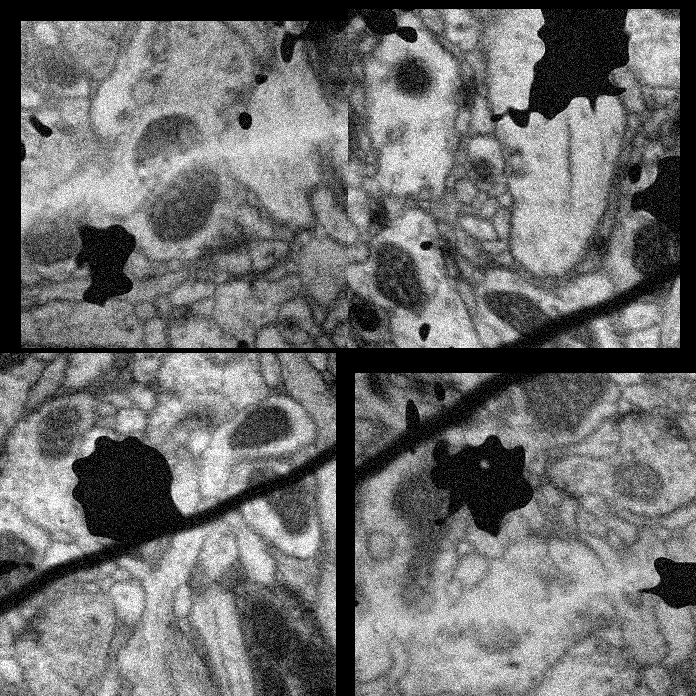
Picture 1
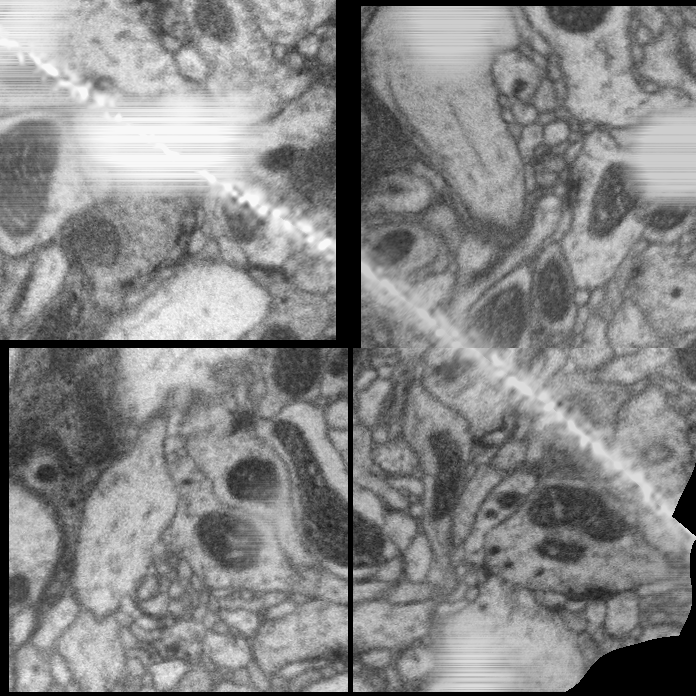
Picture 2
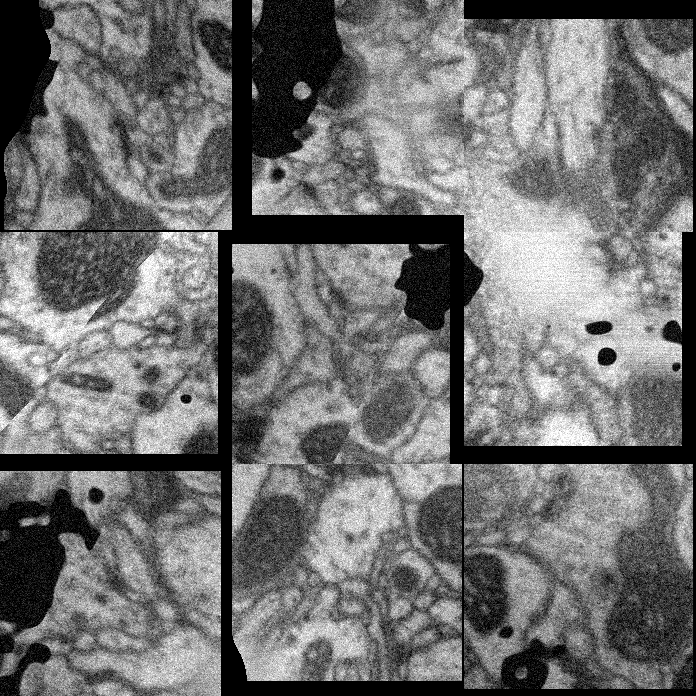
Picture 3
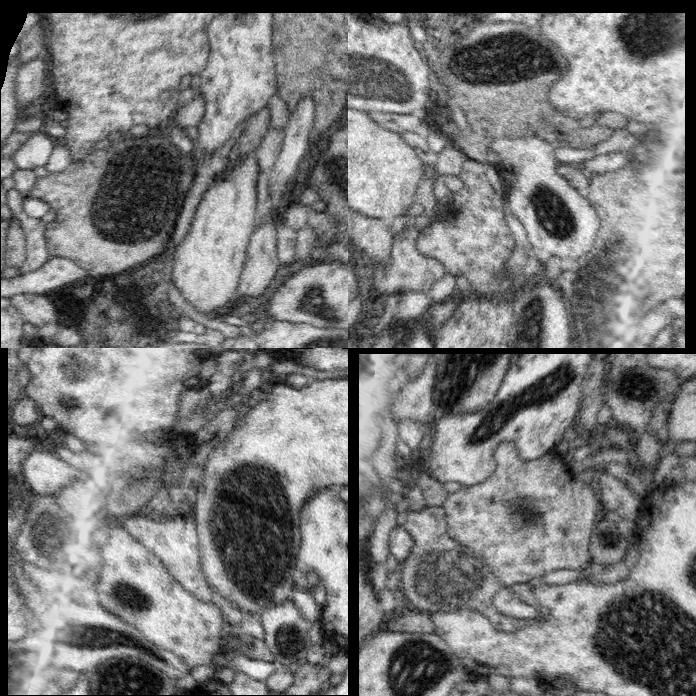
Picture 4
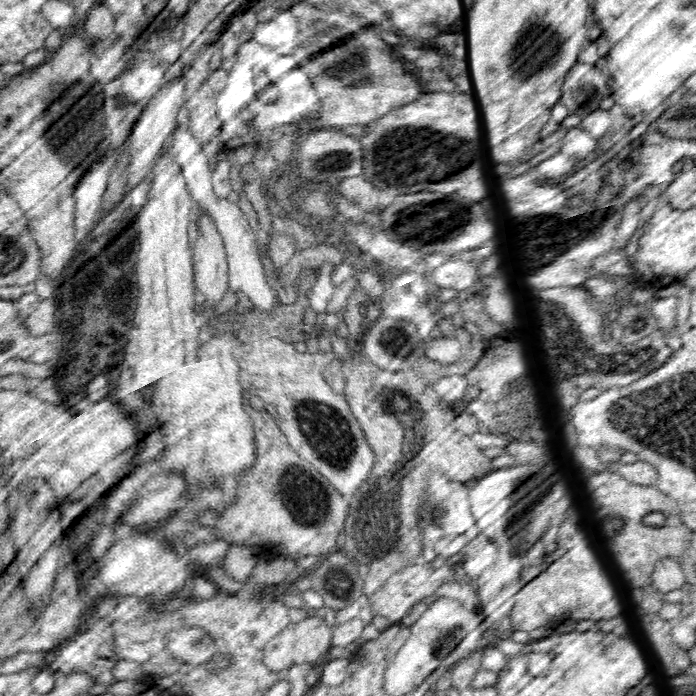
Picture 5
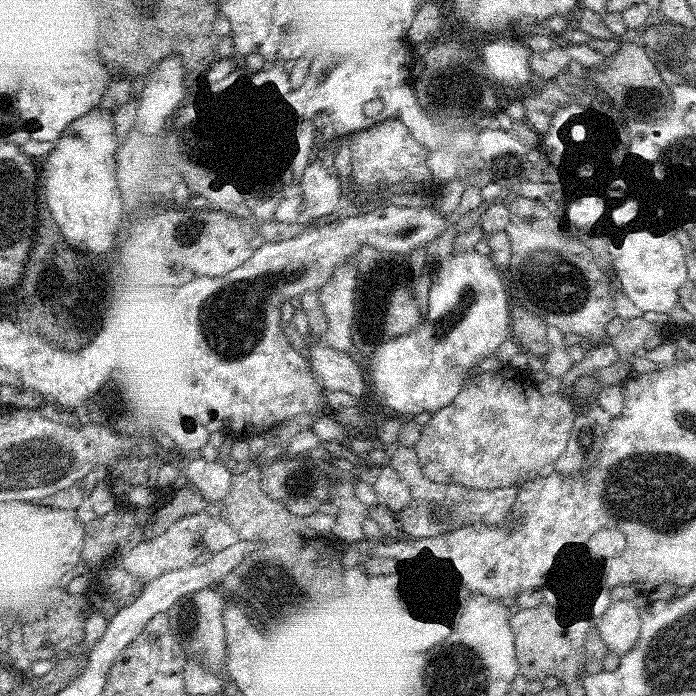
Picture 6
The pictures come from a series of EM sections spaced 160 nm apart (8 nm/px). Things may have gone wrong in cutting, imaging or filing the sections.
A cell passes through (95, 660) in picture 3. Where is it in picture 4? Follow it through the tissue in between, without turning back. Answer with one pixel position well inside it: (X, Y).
(375, 236)

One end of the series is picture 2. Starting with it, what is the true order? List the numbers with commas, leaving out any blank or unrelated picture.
2, 1, 5, 3, 4, 6

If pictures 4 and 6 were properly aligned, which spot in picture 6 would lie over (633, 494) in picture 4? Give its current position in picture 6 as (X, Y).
(597, 375)

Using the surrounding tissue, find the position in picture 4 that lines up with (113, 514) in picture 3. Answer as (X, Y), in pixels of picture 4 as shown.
(445, 157)

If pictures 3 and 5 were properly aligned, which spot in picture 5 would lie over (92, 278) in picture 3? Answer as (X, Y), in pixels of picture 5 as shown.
(689, 441)

